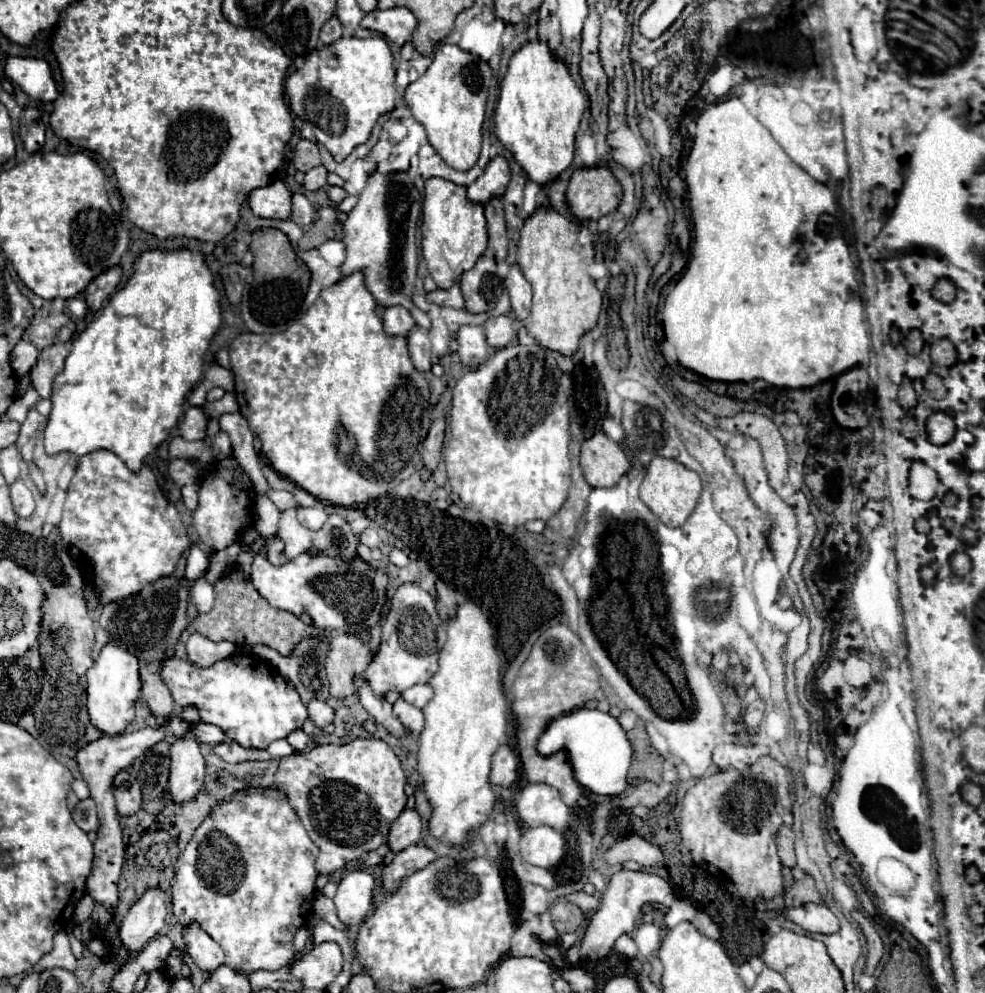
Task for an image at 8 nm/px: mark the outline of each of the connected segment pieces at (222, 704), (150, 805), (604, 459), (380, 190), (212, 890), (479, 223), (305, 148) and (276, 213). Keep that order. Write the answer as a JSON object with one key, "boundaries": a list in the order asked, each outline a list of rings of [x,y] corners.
{"boundaries":[[[[233,653],[231,657],[217,661],[211,667],[193,667],[177,655],[167,655],[159,663],[159,677],[171,691],[175,703],[179,707],[195,705],[203,723],[221,727],[229,739],[237,741],[245,749],[265,749],[271,741],[285,739],[291,731],[301,729],[307,719],[307,707],[301,703],[299,693],[295,693],[295,689],[291,689],[291,685],[287,685],[287,681],[283,681],[283,677],[279,677],[279,673],[275,673],[275,669],[267,661],[251,653]]],[[[159,741],[133,761],[133,775],[143,791],[143,809],[159,815],[165,809],[165,793],[169,789],[169,743]]],[[[595,433],[581,445],[581,469],[591,487],[613,487],[629,473],[631,461],[605,433]]],[[[373,171],[365,191],[359,195],[359,203],[349,213],[347,221],[343,223],[343,243],[347,247],[347,259],[341,265],[341,275],[349,275],[353,271],[365,273],[365,283],[375,301],[383,307],[389,305],[403,305],[407,309],[413,307],[411,293],[417,281],[417,221],[421,215],[419,195],[413,189],[413,181],[409,181],[407,173],[379,173]]],[[[247,789],[243,793],[235,793],[235,797],[229,797],[227,801],[221,801],[207,817],[205,821],[199,825],[199,829],[195,831],[193,839],[189,841],[189,845],[185,847],[185,851],[181,853],[181,857],[177,859],[175,865],[175,877],[171,881],[171,891],[173,891],[173,913],[175,917],[187,925],[191,921],[197,921],[205,933],[209,933],[225,951],[225,963],[227,965],[235,965],[235,969],[243,969],[245,973],[253,973],[253,971],[275,971],[283,965],[287,965],[293,957],[295,957],[295,947],[293,947],[293,935],[295,931],[305,923],[305,917],[309,915],[313,901],[315,901],[315,879],[317,879],[317,869],[315,869],[315,861],[317,861],[317,845],[309,839],[307,831],[303,829],[299,817],[295,815],[295,811],[291,809],[291,805],[287,803],[287,797],[283,797],[283,793],[275,791],[275,789]]],[[[427,179],[425,199],[421,215],[421,235],[423,235],[423,257],[427,269],[439,289],[449,289],[461,275],[475,267],[483,251],[487,249],[487,221],[483,215],[483,205],[473,203],[467,197],[463,185],[455,185],[447,179]]],[[[301,139],[295,147],[295,155],[293,155],[293,165],[297,171],[309,171],[317,165],[321,165],[321,157],[319,157],[318,146],[313,141]]],[[[273,181],[265,187],[249,193],[249,207],[257,217],[289,219],[291,215],[291,193],[283,181]]]]}

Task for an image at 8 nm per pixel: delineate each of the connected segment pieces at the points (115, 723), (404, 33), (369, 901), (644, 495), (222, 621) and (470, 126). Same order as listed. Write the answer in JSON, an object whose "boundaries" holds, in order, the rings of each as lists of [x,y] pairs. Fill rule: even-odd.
{"boundaries":[[[[107,643],[95,659],[93,667],[87,671],[87,711],[93,725],[107,735],[123,733],[127,723],[133,719],[135,699],[139,697],[139,691],[139,657],[115,643]]],[[[393,7],[387,11],[375,9],[363,17],[363,27],[373,29],[403,47],[411,41],[411,35],[417,29],[417,17],[405,7]]],[[[351,871],[341,879],[333,899],[341,923],[351,927],[365,921],[373,909],[373,887],[375,881],[367,871]]],[[[655,457],[649,465],[647,465],[647,475],[641,483],[641,501],[669,527],[679,527],[687,521],[687,517],[693,513],[699,497],[701,497],[701,477],[687,469],[685,465],[681,465],[675,459],[667,459],[667,457]]],[[[235,565],[215,583],[215,607],[211,609],[211,613],[199,615],[189,625],[189,633],[199,633],[199,635],[203,635],[215,643],[217,641],[229,641],[235,645],[265,645],[265,647],[279,651],[285,657],[293,655],[295,647],[303,639],[319,637],[319,639],[327,641],[325,635],[319,633],[311,625],[311,619],[299,619],[287,611],[271,607],[259,595],[259,591],[253,587],[251,575],[241,571]]],[[[441,43],[435,49],[429,69],[405,91],[405,101],[413,117],[425,127],[429,143],[453,169],[467,171],[479,157],[489,81],[491,67],[487,61],[461,49],[459,45]]]]}

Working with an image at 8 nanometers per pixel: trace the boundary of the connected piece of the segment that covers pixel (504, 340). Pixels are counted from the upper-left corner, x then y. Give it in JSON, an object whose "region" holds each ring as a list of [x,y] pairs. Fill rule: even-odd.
{"region":[[[513,315],[489,317],[485,323],[485,333],[487,333],[487,341],[491,347],[505,347],[515,337]]]}

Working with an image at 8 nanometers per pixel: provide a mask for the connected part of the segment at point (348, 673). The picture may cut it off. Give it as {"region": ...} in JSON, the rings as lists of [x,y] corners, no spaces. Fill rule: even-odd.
{"region":[[[333,633],[333,639],[329,639],[325,669],[329,673],[335,697],[343,699],[355,693],[357,685],[353,683],[353,677],[367,669],[371,657],[371,649],[359,637],[347,637],[347,633]]]}

